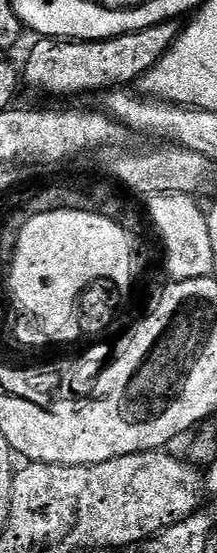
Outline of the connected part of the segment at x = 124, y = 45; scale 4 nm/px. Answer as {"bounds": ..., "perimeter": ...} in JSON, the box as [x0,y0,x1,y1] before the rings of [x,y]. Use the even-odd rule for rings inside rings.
{"bounds":[24,20,180,98],"perimeter":[[[171,20],[168,22],[161,22],[156,24],[152,28],[147,30],[137,30],[131,34],[121,34],[115,38],[103,38],[101,40],[67,40],[65,38],[47,38],[45,36],[39,37],[37,39],[38,43],[30,50],[30,55],[26,58],[26,70],[24,66],[24,82],[27,87],[35,86],[38,90],[43,90],[46,94],[51,94],[54,98],[78,98],[81,94],[94,94],[97,95],[99,92],[105,92],[108,90],[113,90],[115,88],[126,88],[131,84],[129,82],[137,83],[143,76],[146,75],[149,70],[158,63],[168,52],[168,48],[177,40],[180,33],[180,26],[177,21]]]}

